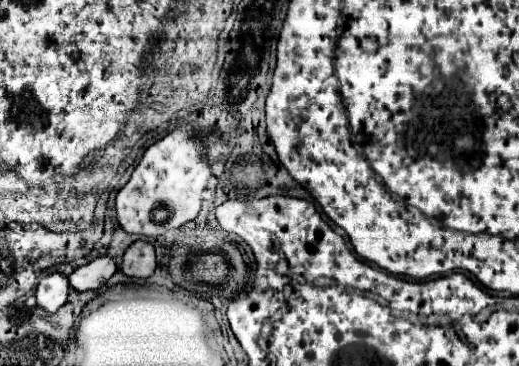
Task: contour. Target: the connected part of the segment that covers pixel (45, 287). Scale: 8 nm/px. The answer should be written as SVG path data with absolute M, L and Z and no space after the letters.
M50 273L46 277L42 277L34 297L36 297L36 305L40 309L44 309L46 313L56 313L68 297L68 277L62 273Z

